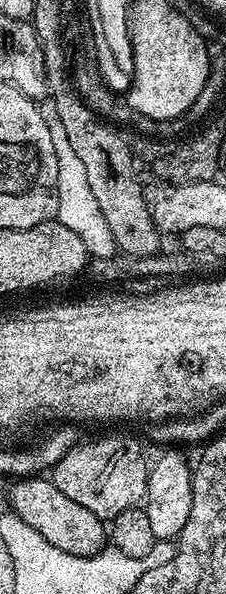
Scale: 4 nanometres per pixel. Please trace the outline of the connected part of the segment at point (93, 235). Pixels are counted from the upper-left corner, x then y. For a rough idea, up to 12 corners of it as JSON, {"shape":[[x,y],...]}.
{"shape":[[54,103],[42,108],[60,166],[57,221],[91,257],[114,256],[112,230]]}

